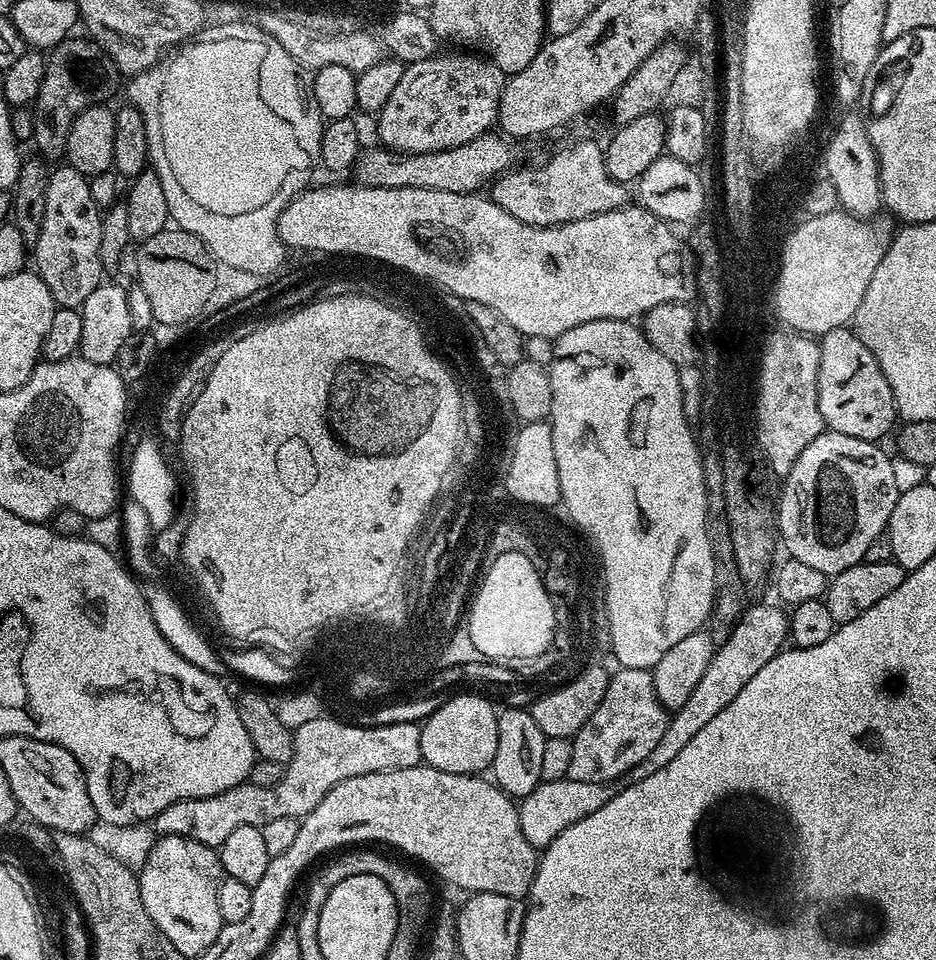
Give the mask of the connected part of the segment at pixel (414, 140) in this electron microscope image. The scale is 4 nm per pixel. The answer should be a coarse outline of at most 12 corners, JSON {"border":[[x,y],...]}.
{"border":[[464,50],[409,64],[375,117],[405,154],[493,131],[506,73]]}

